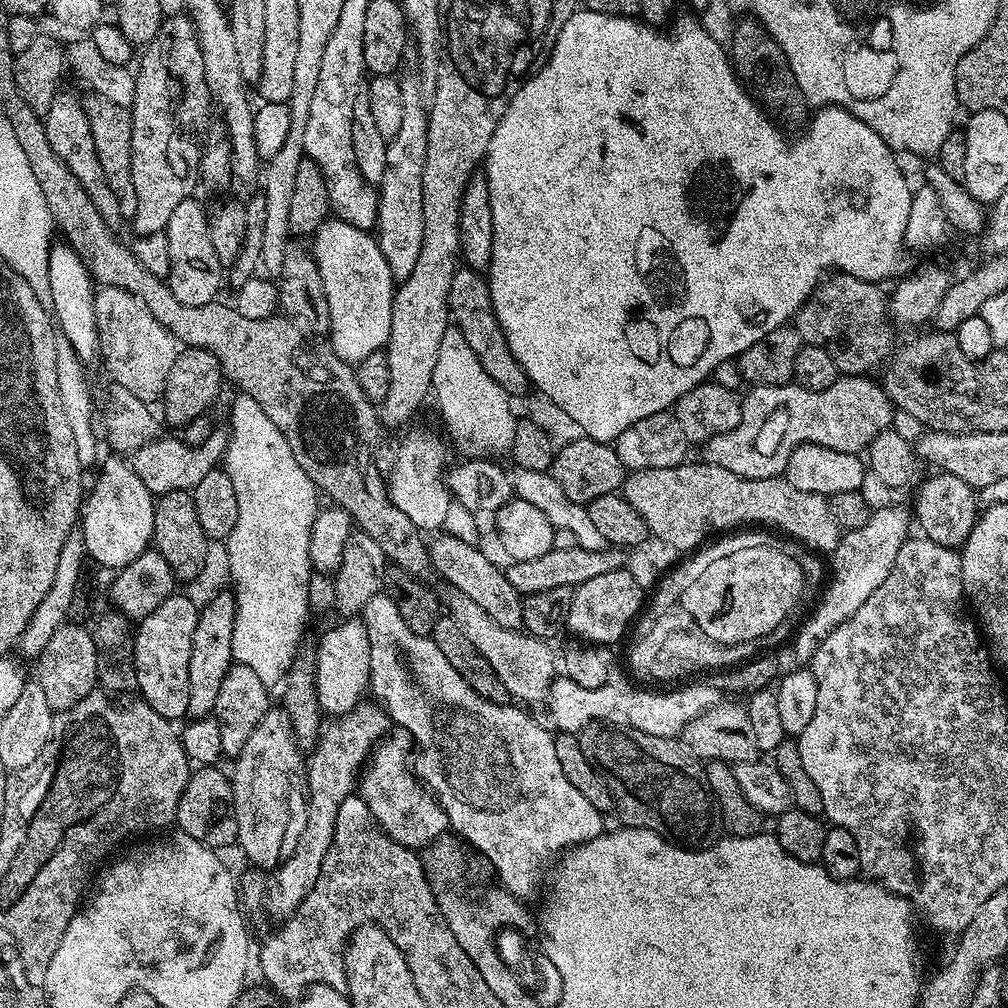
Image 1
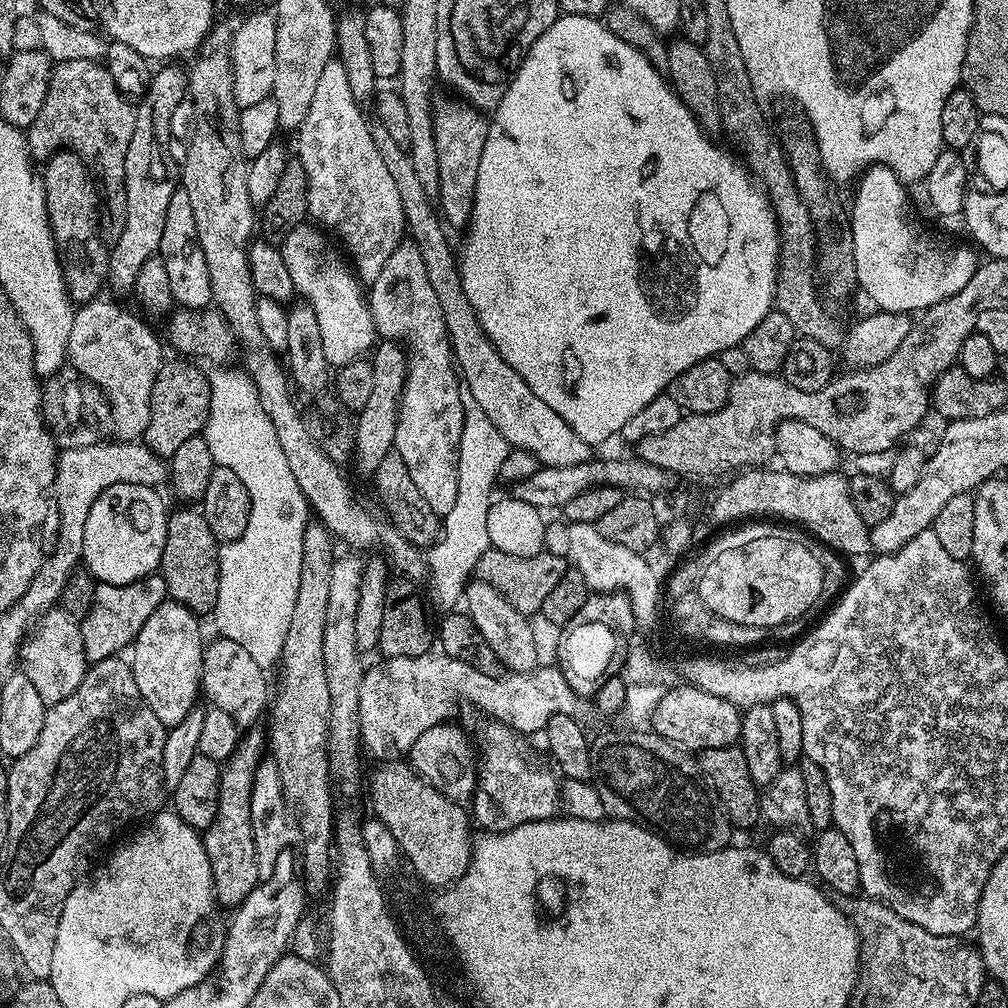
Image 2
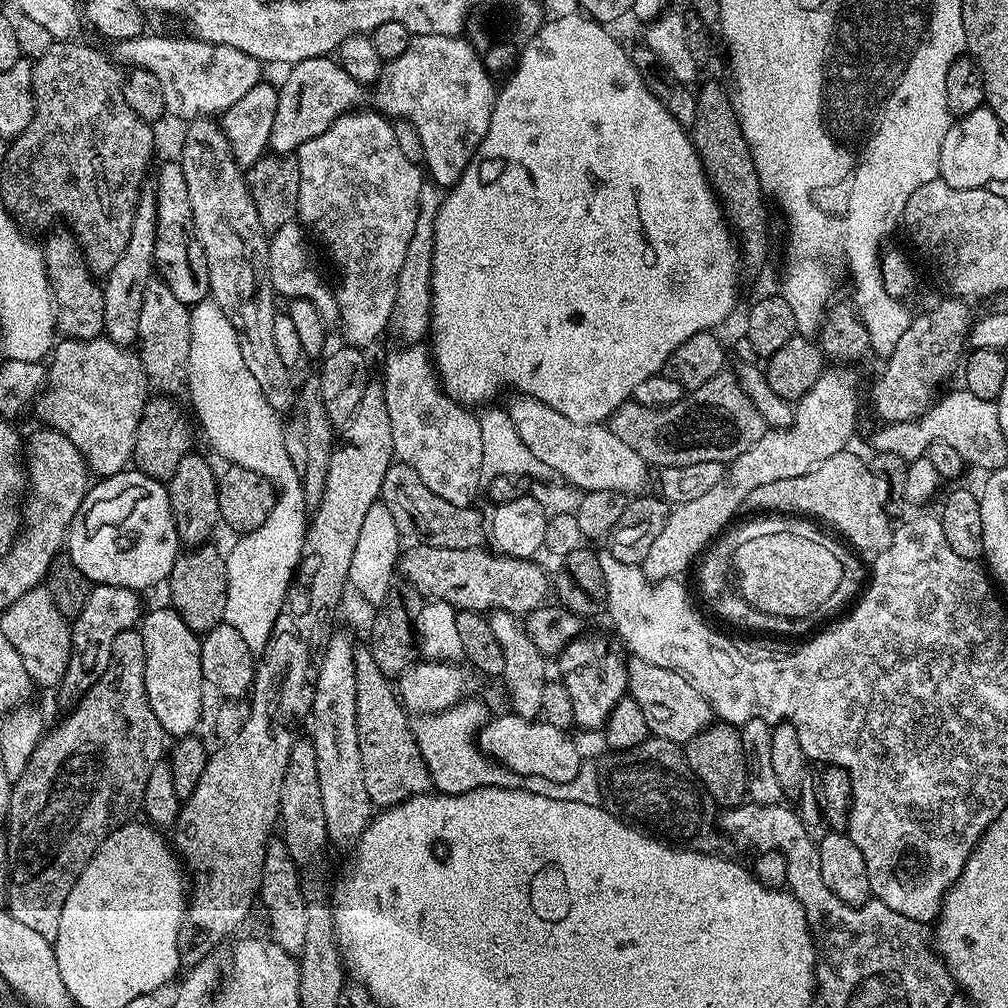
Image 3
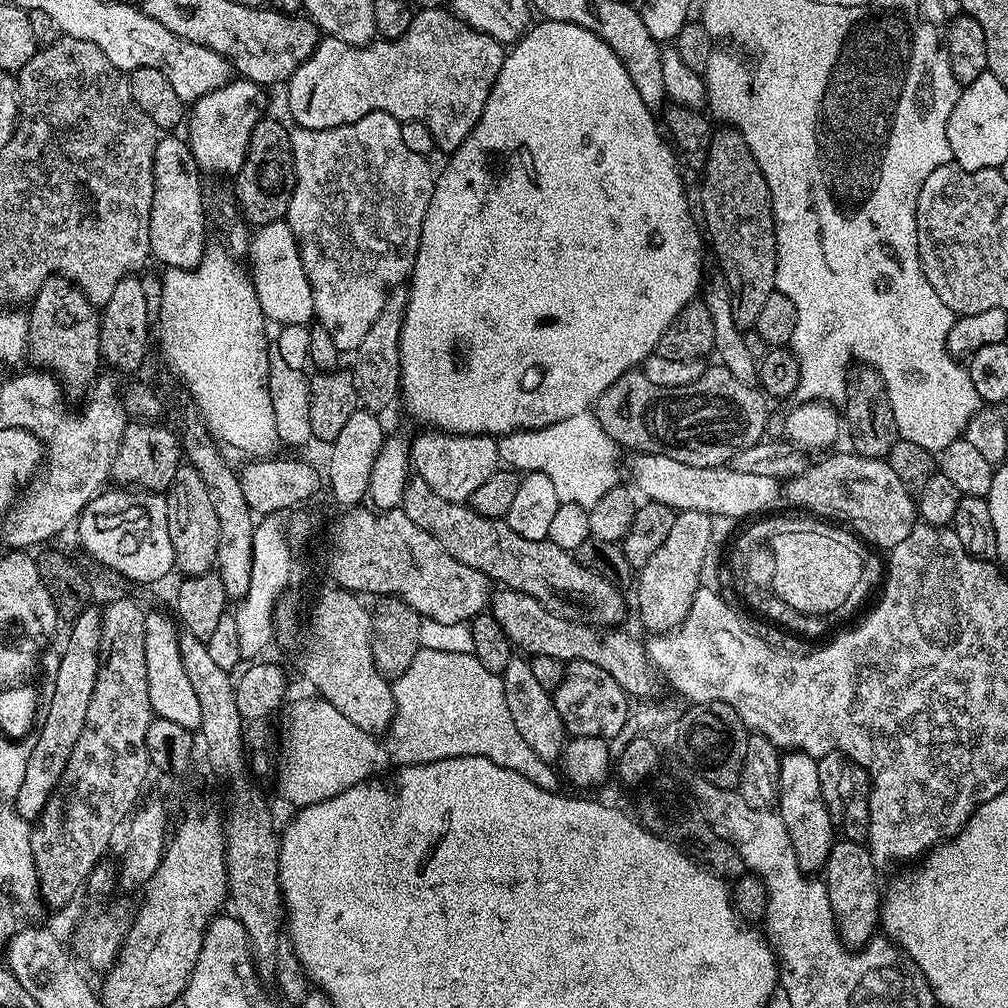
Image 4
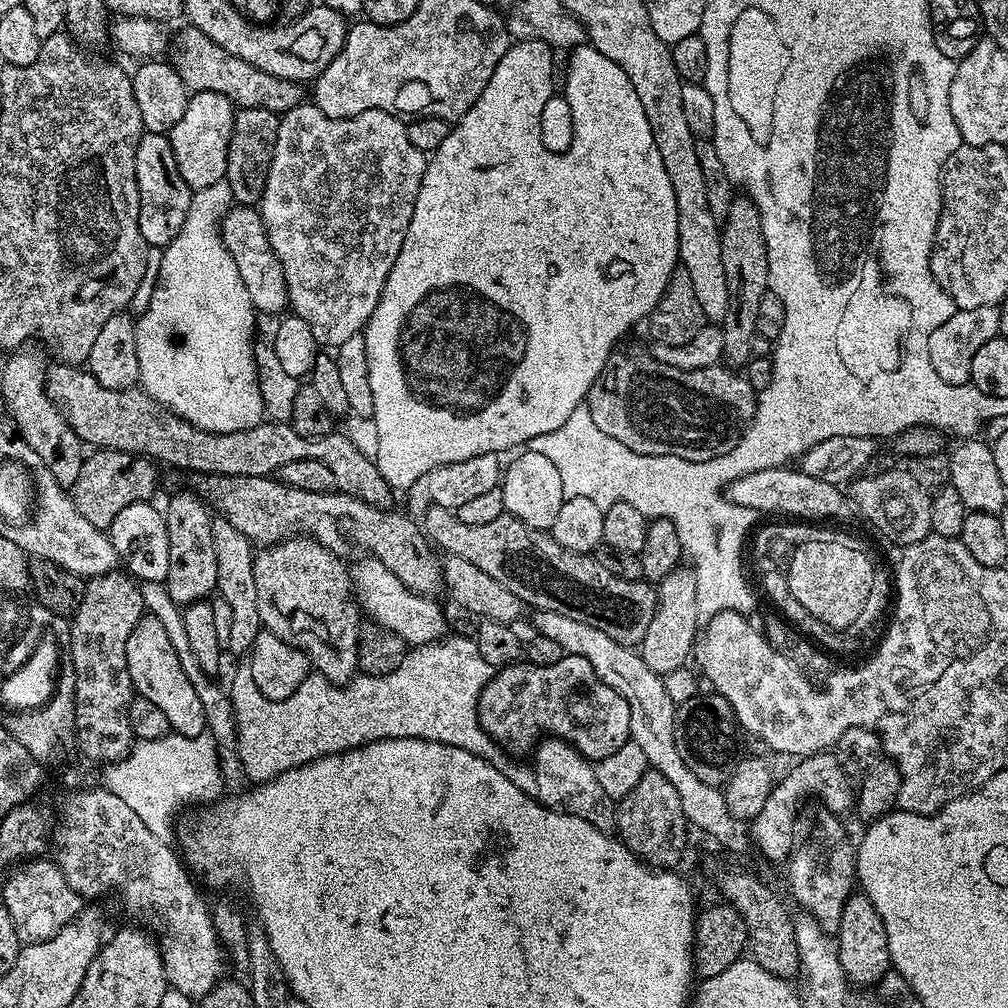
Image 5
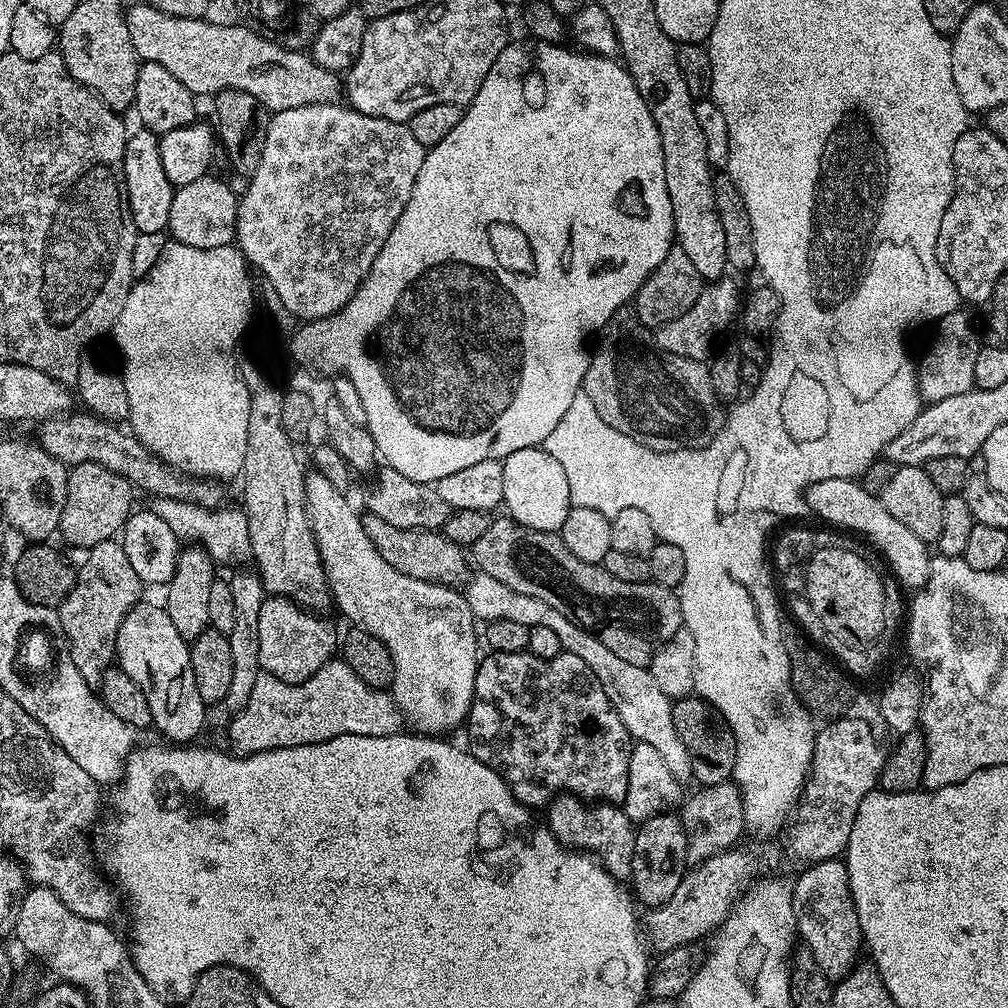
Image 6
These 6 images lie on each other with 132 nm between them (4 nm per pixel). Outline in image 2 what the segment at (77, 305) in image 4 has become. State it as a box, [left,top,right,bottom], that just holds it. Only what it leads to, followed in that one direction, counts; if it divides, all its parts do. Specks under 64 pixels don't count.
[43,150,110,305]

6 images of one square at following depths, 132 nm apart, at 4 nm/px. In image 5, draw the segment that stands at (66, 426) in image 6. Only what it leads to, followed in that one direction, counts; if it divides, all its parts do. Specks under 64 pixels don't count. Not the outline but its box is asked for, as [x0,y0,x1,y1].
[198,476,445,598]

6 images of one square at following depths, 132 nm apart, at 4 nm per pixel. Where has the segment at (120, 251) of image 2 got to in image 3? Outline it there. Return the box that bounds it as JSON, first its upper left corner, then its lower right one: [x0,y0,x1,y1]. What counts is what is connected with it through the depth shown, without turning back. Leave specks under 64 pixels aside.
[103,190,156,345]

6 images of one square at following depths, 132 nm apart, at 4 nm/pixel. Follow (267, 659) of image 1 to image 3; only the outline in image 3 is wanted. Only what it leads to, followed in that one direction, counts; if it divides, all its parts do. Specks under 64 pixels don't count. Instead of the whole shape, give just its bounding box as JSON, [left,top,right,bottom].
[187,298,310,654]

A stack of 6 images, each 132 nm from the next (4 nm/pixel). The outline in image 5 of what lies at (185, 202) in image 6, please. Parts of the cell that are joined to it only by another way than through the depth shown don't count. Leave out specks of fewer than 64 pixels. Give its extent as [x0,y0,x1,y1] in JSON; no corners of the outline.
[222,206,289,315]

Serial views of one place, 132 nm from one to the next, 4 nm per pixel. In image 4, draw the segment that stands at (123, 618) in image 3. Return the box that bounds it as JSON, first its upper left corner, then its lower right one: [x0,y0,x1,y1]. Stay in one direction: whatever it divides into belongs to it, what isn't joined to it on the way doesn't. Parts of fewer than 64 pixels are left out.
[14,606,102,822]

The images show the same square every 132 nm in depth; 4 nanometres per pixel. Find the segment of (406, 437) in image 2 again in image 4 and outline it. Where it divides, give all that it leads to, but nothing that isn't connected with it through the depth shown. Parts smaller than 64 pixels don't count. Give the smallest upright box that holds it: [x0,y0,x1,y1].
[410,430,501,504]

